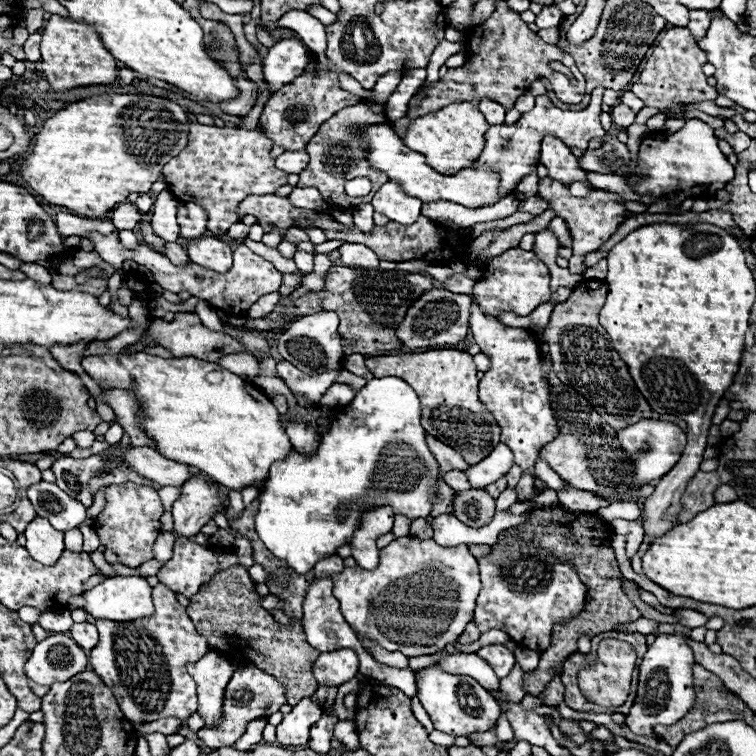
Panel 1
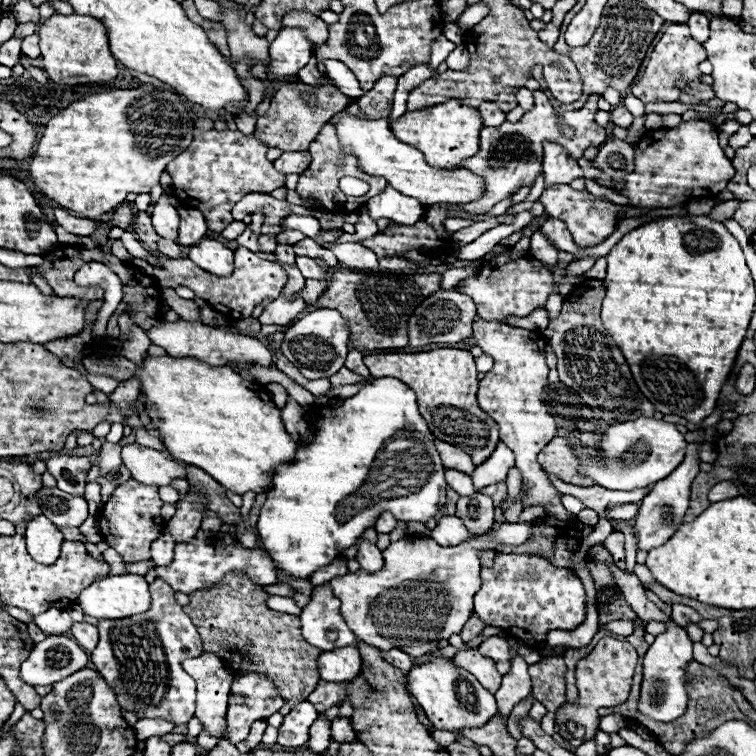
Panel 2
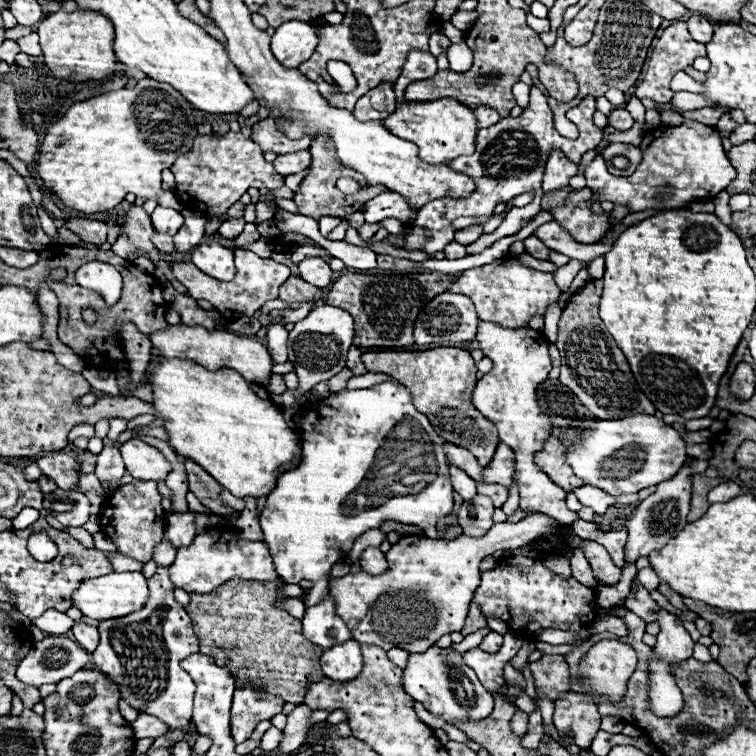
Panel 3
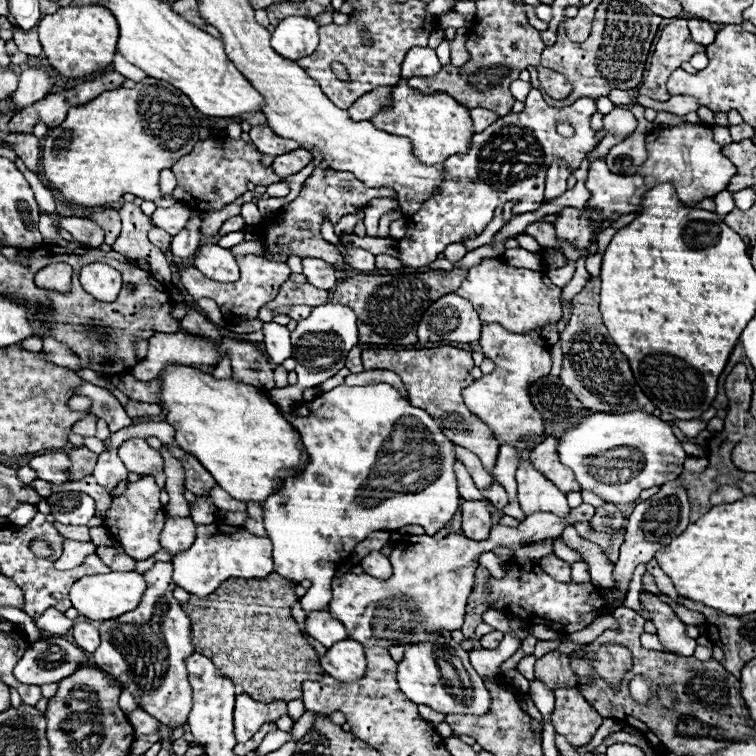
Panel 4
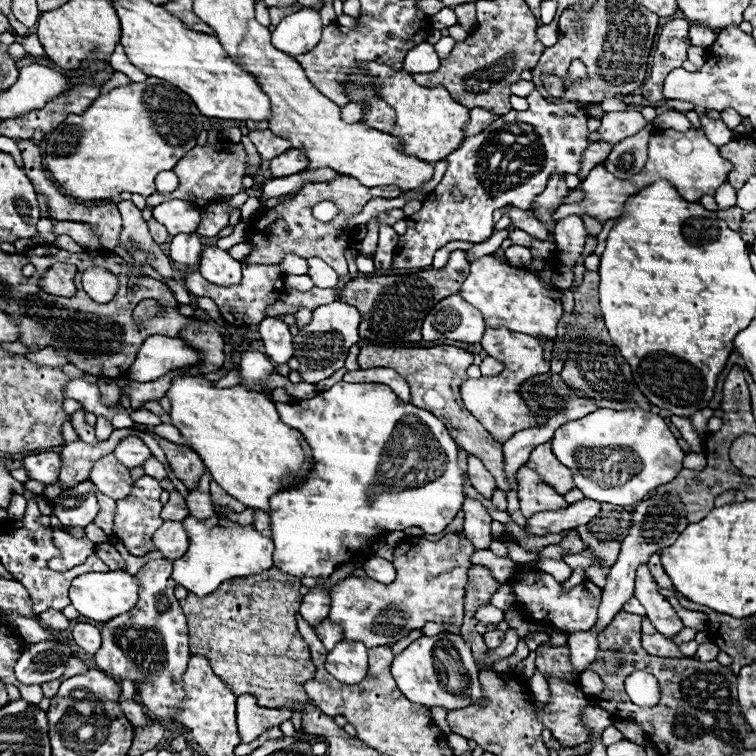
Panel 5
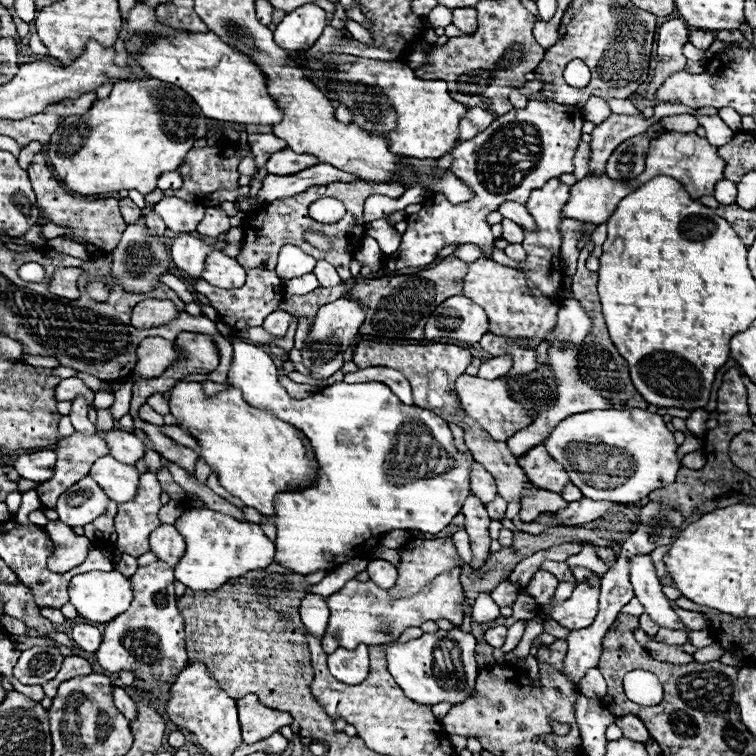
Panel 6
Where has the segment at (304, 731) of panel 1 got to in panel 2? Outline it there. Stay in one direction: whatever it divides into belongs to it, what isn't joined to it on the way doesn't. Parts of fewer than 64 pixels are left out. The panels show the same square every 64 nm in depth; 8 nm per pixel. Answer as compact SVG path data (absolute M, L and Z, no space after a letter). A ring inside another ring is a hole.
M304 700L284 716L284 724L278 728L278 744L284 748L300 748L308 742L308 728L316 720L316 708Z

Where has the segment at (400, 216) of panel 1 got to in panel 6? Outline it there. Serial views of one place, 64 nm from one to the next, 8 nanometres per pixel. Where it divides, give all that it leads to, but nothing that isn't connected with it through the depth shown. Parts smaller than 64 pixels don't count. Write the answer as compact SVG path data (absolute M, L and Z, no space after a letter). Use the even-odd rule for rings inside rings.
M364 238L360 242L360 248L354 252L354 258L358 260L360 266L370 266L372 272L378 272L382 266L382 256L380 256L380 248L376 244L374 238Z

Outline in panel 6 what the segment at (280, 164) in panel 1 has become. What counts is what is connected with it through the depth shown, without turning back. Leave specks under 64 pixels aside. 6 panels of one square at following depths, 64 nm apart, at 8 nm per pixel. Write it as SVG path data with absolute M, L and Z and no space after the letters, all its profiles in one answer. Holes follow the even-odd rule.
M288 148L274 152L270 156L270 160L266 162L266 170L268 174L276 174L276 176L290 176L302 168L310 168L314 166L318 160L312 154L296 154Z

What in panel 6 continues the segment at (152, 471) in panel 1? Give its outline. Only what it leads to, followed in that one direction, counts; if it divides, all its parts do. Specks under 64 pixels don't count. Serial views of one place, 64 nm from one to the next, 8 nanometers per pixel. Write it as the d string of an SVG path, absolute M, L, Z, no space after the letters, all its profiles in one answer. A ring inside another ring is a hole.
M114 426L106 434L102 434L102 438L108 442L110 454L118 462L136 464L136 460L140 460L144 456L144 444L132 432L126 432L126 430Z

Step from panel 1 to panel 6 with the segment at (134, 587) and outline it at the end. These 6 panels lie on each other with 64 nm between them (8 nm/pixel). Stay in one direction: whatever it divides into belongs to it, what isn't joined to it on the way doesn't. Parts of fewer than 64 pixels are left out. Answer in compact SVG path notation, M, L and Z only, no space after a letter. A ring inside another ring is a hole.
M92 570L92 572L84 572L84 574L76 574L70 580L68 586L68 594L70 594L70 602L74 604L74 608L78 610L80 616L88 618L90 622L110 622L114 616L122 614L128 610L130 602L132 602L132 588L128 578L124 578L118 570L112 572L102 572L102 570Z

